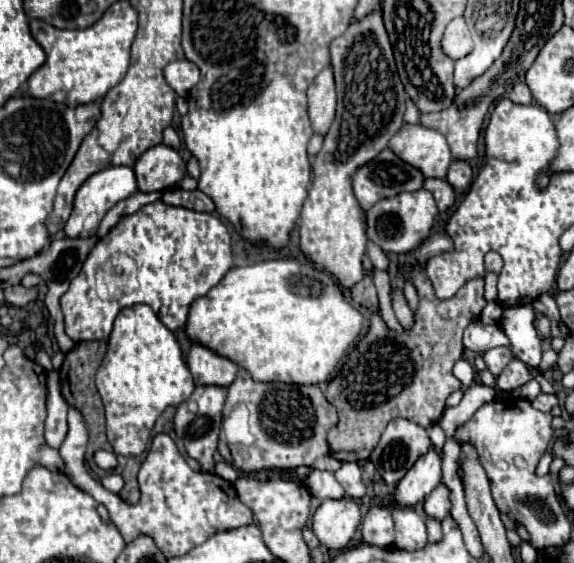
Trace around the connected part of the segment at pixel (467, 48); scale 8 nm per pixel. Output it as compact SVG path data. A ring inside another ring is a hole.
M455 18L449 22L441 40L441 48L451 60L459 60L473 50L471 32L465 24L465 18Z

